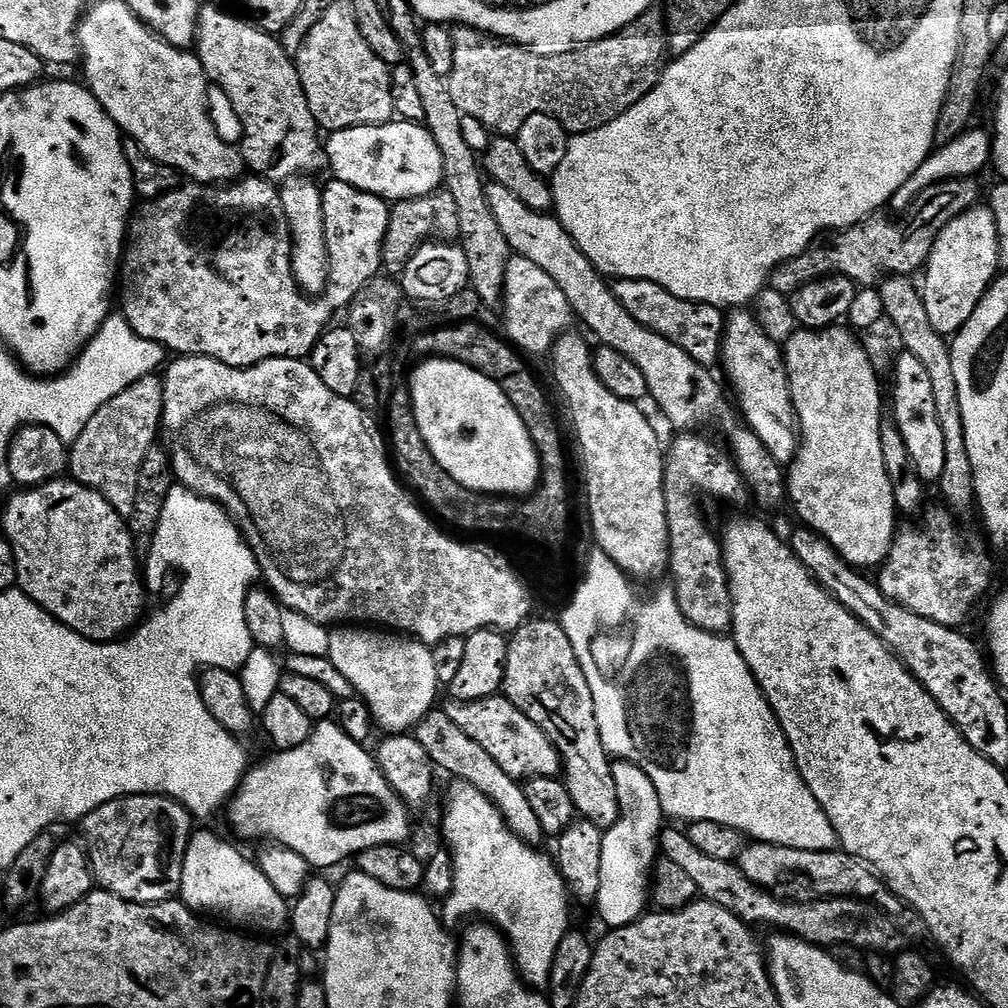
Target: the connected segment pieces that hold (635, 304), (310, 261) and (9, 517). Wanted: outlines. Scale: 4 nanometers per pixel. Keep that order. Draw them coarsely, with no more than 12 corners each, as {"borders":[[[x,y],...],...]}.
{"borders":[[[616,280],[614,298],[694,362],[721,363],[725,313],[645,280]],[[312,178],[279,185],[292,235],[292,276],[305,294],[328,285],[324,194]],[[71,478],[16,490],[16,582],[112,642],[141,623],[128,520]]]}

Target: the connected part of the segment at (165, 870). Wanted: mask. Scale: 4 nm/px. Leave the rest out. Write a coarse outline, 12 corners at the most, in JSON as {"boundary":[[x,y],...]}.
{"boundary":[[123,796],[78,828],[103,891],[161,904],[182,886],[194,817]]}

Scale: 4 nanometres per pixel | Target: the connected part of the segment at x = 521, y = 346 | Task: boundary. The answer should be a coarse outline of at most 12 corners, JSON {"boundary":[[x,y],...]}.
{"boundary":[[513,255],[503,335],[521,353],[551,353],[573,327],[546,270]]}

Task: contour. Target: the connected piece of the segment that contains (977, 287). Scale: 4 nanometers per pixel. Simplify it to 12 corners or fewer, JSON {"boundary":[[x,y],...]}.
{"boundary":[[993,209],[943,228],[922,283],[936,333],[960,331],[1001,262]]}

